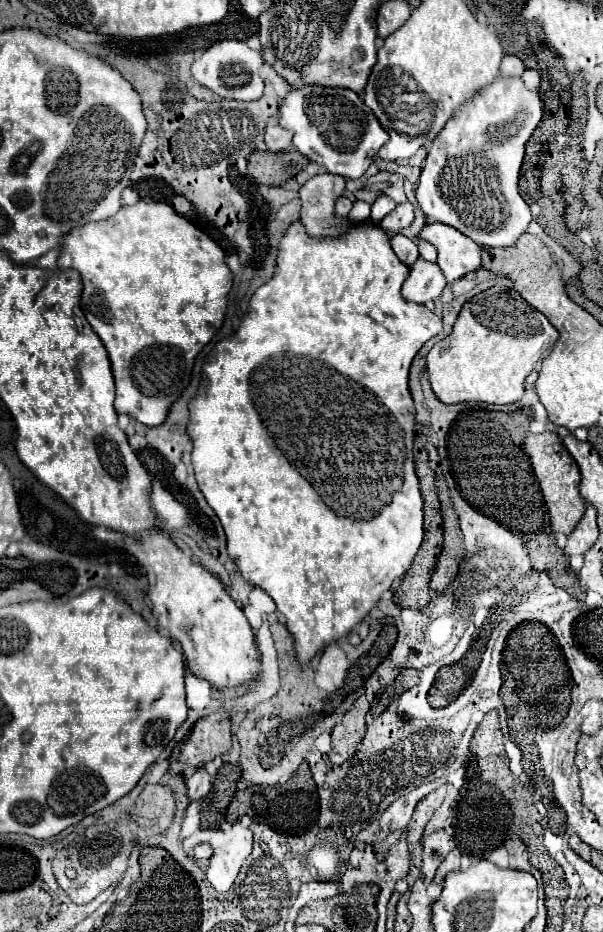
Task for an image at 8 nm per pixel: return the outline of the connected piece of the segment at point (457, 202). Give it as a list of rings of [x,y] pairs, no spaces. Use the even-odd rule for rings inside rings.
[[[498,76],[480,94],[464,102],[434,138],[420,174],[416,198],[426,218],[456,228],[480,246],[510,246],[512,242],[494,236],[498,228],[488,226],[488,218],[532,218],[518,192],[518,174],[524,146],[540,120],[542,100],[538,92],[524,86],[520,76]]]

